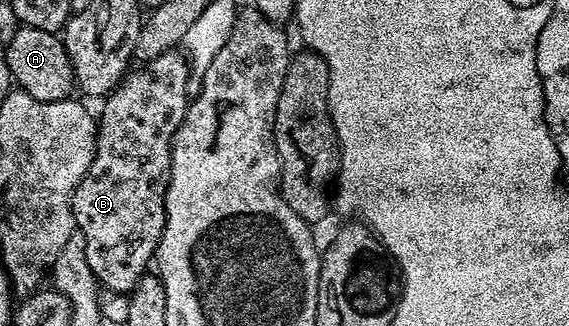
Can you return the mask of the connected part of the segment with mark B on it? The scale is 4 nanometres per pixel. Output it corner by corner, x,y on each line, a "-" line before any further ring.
170,51
157,55
152,61
146,62
142,67
132,68
130,72
124,76
123,80
115,87
115,92
107,94
102,102
103,114
100,112
97,117
97,136
95,138
95,158
89,167
87,176
81,178
75,186
75,194
71,200
73,207
73,215
75,216
75,227
81,231
81,235
85,235
87,242
85,243
85,255
89,259
89,267
93,271
96,281
104,290
111,290
115,293
130,294
131,289
137,284
141,278
148,272
147,264
152,264
153,258
156,256
159,240
163,234
165,227
165,219
167,212
165,211
165,195
167,194
167,180
171,174
171,141
175,137
177,127
185,119
187,107
189,104
189,96
186,91
186,81
189,79
190,71
188,69
188,58
182,52

